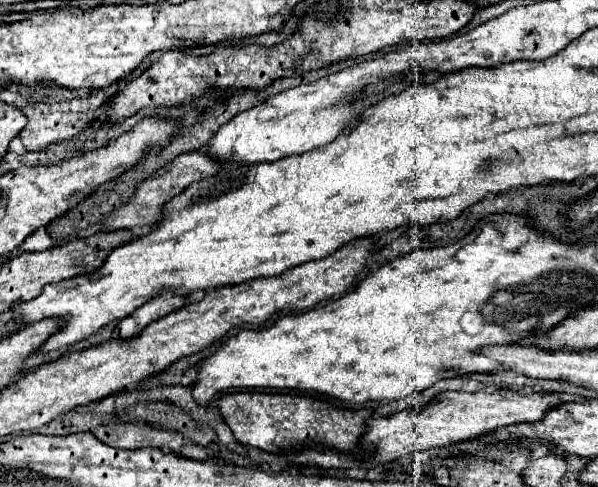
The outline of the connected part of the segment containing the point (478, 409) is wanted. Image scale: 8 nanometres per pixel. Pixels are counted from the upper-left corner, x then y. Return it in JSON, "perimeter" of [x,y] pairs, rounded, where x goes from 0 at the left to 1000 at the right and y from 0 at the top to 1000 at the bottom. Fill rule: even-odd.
{"perimeter":[[[828,797],[821,805],[737,805],[711,838],[681,838],[661,854],[617,858],[617,875],[604,908],[627,912],[627,932],[617,957],[651,953],[684,932],[791,903],[841,875],[898,867],[911,854],[911,842],[925,834],[938,834],[938,821],[931,809],[918,805],[871,805],[851,797]]]}

